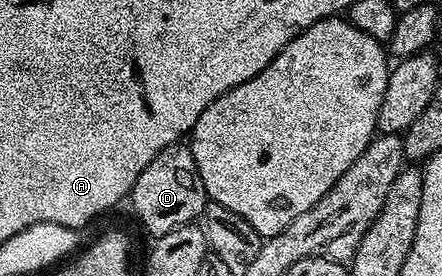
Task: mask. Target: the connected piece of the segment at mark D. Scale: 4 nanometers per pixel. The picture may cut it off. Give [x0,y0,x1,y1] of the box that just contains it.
[129,142,209,238]

